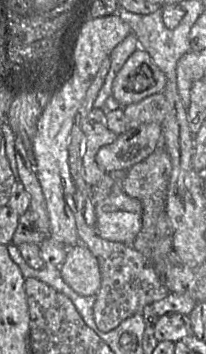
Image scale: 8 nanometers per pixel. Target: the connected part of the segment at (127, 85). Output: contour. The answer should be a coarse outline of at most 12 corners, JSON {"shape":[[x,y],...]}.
{"shape":[[138,48],[116,74],[112,98],[123,108],[161,93],[166,74]]}

